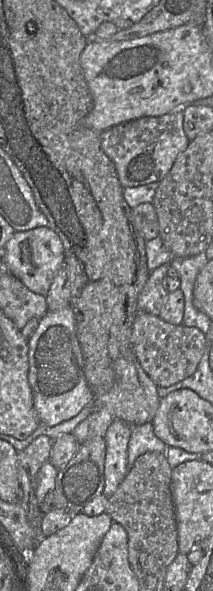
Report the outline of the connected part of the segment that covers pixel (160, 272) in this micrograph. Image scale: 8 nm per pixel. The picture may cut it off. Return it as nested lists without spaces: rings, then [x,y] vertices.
[[[163,264],[150,272],[149,278],[138,297],[138,309],[155,316],[165,304],[169,292],[163,287],[163,279],[167,276],[170,264]]]

